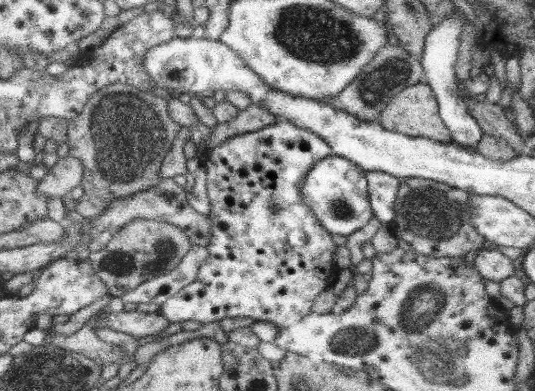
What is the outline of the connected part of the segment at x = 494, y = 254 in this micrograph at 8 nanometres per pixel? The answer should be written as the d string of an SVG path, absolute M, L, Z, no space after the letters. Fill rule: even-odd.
M482 247L474 259L473 266L483 278L490 281L500 282L515 275L513 260L498 249L489 250Z

